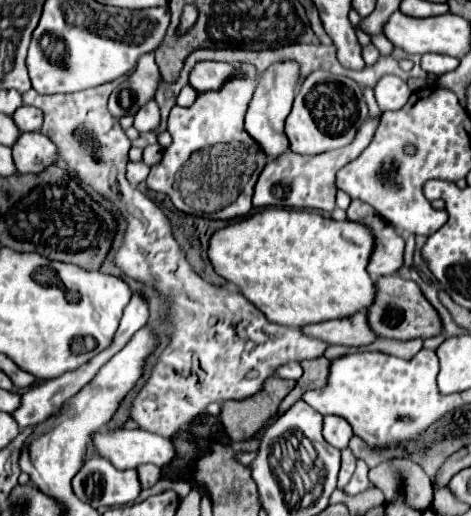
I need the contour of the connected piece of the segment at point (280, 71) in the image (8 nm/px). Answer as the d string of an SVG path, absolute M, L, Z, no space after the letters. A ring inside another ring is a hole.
M282 62L282 64L274 64L270 66L260 82L258 88L254 92L254 98L248 106L246 112L246 132L262 146L264 154L268 154L268 160L278 158L280 154L284 154L290 146L288 146L288 138L284 134L284 122L290 114L292 102L294 102L294 86L298 82L298 64L296 62Z

